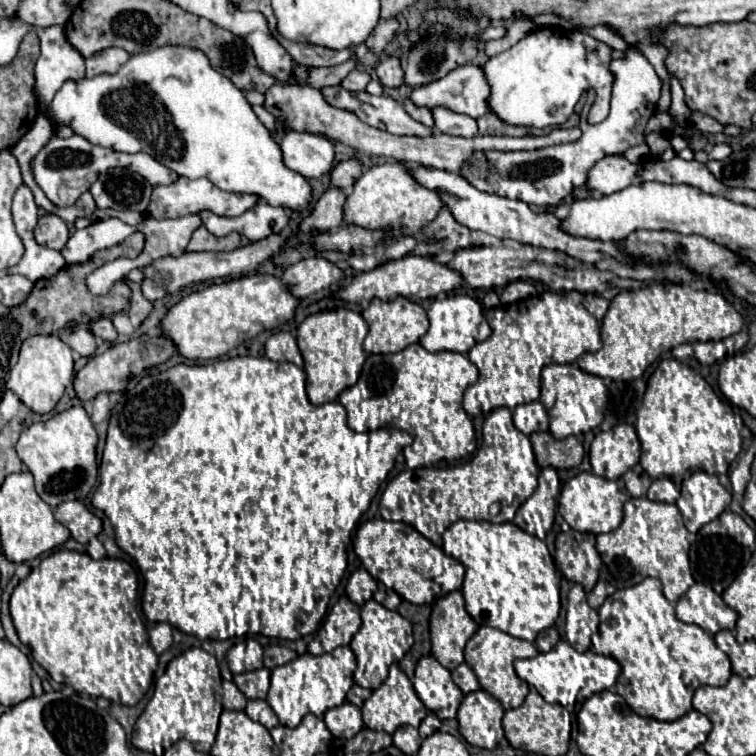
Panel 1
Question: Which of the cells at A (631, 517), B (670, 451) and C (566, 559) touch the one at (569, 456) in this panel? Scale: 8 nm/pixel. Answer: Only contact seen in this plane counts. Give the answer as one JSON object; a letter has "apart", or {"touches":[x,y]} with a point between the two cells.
{"A":"apart","B":"apart","C":"apart"}

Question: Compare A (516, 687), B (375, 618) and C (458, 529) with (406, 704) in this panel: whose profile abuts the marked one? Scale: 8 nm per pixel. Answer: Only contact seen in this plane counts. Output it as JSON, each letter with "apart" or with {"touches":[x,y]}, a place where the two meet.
{"A":"apart","B":{"touches":[386,677]},"C":"apart"}

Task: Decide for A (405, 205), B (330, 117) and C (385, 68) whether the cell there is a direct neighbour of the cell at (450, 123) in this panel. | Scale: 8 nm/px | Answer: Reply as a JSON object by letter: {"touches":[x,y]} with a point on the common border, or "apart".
{"A":"apart","B":{"touches":[454,135]},"C":"apart"}

